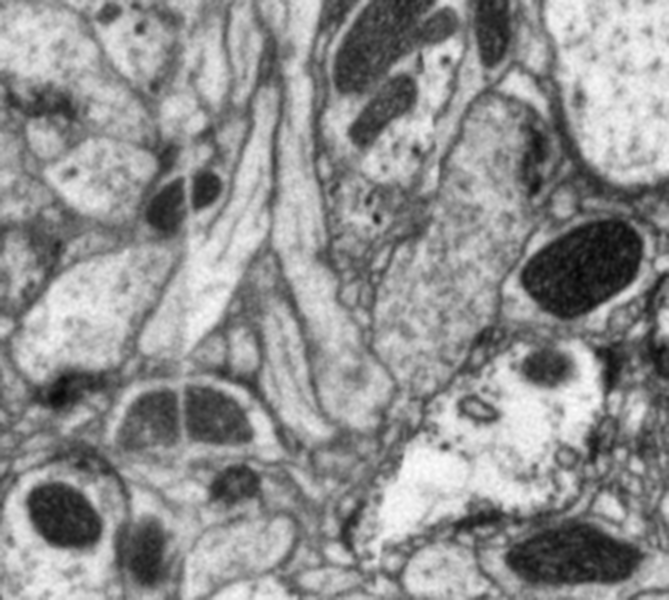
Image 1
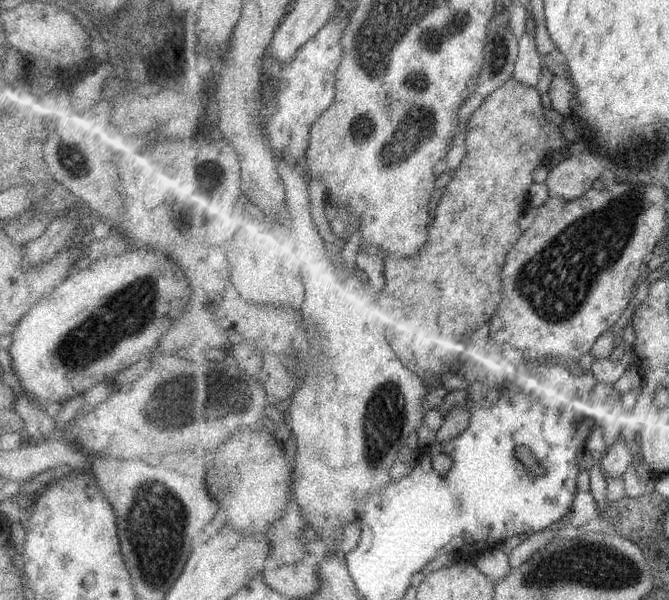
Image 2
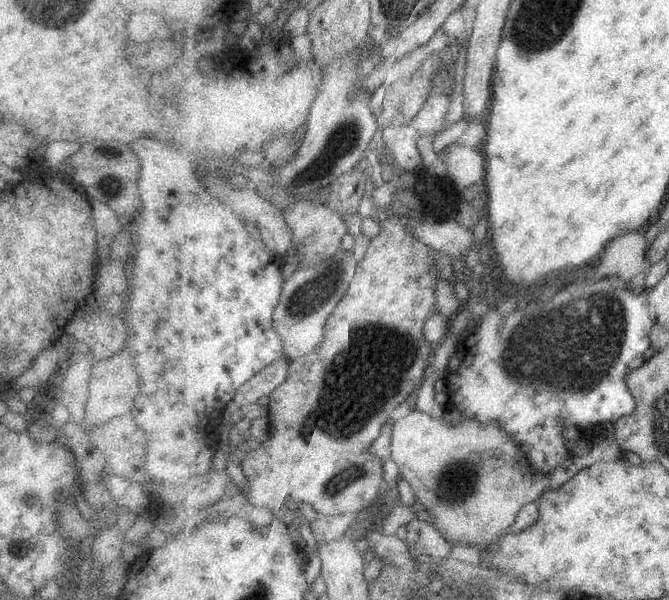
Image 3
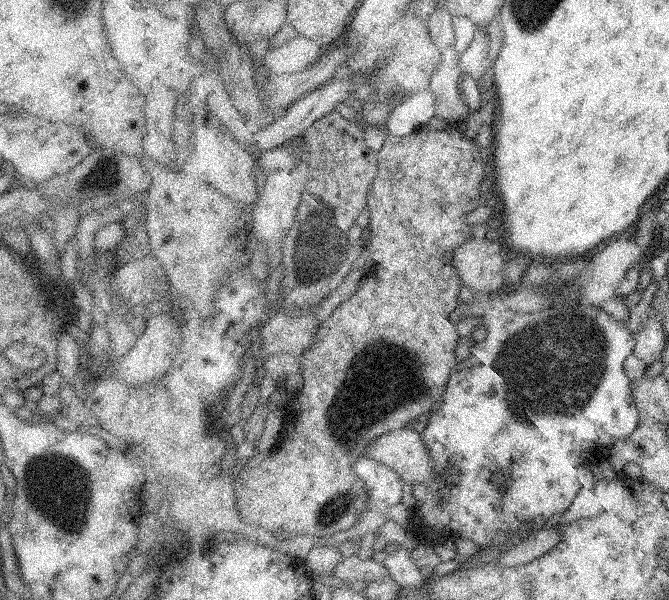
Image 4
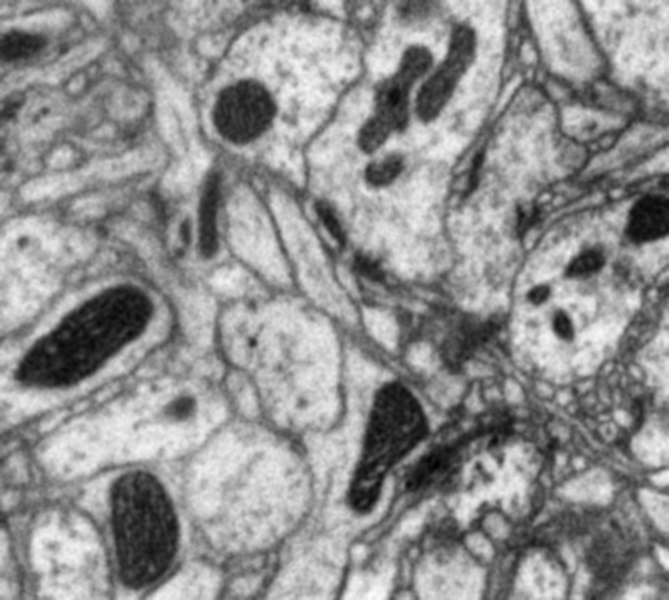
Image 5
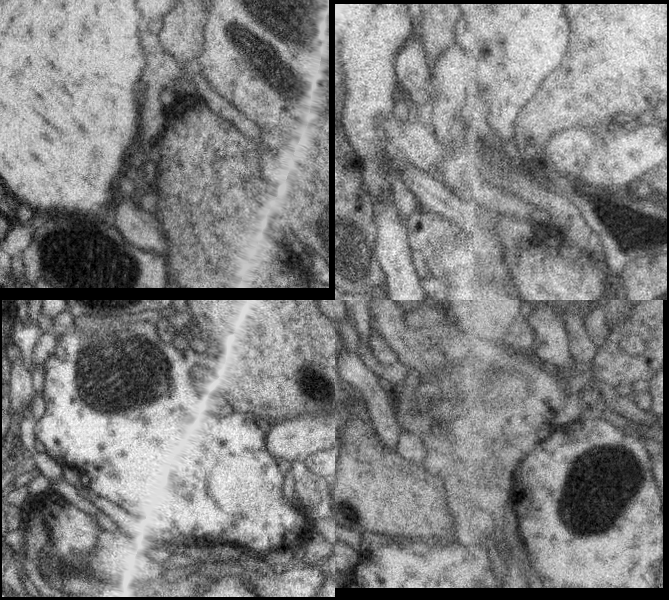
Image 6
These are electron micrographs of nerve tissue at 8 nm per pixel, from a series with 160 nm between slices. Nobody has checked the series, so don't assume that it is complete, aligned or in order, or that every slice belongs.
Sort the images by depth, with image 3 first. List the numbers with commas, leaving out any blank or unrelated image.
3, 4, 6, 1, 2, 5

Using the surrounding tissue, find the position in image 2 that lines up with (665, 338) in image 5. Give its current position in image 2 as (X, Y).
(666, 320)

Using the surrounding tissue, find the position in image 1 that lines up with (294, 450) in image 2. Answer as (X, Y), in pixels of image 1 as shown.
(286, 466)

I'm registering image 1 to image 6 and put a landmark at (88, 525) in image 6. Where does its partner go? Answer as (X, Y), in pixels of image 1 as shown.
(589, 527)

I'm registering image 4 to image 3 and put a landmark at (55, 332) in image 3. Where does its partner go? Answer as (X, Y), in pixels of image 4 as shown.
(71, 334)

